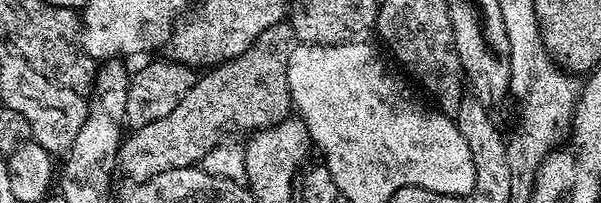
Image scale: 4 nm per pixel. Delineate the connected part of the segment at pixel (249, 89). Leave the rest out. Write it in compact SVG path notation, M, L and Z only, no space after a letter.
M287 22L267 26L267 30L259 34L257 43L246 52L210 67L206 71L209 72L206 76L198 75L194 79L193 88L187 90L187 94L183 94L179 106L175 106L175 110L171 110L167 118L159 118L159 122L134 128L122 139L117 154L116 171L119 174L121 172L122 178L130 180L133 186L144 186L156 181L159 174L172 168L191 168L200 165L209 151L234 135L232 132L249 134L288 117L291 112L291 101L287 82L287 62L294 43L293 28Z

